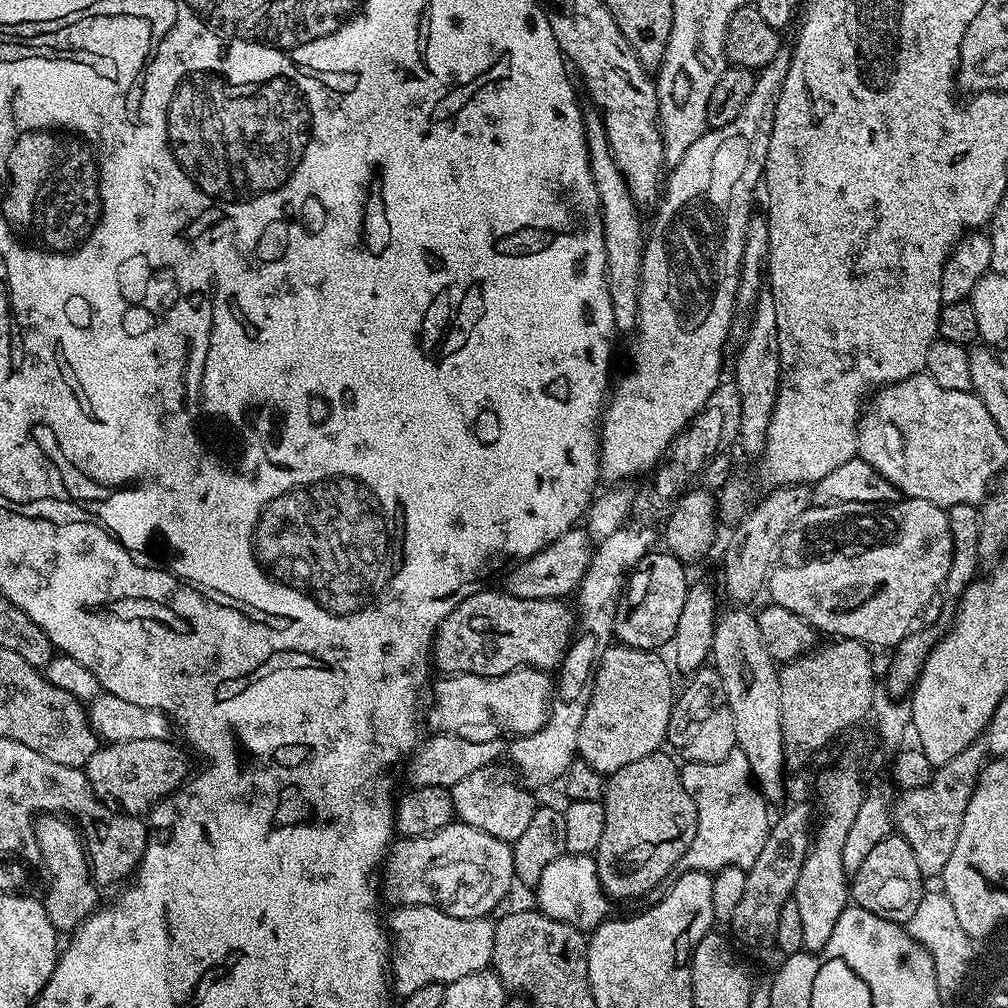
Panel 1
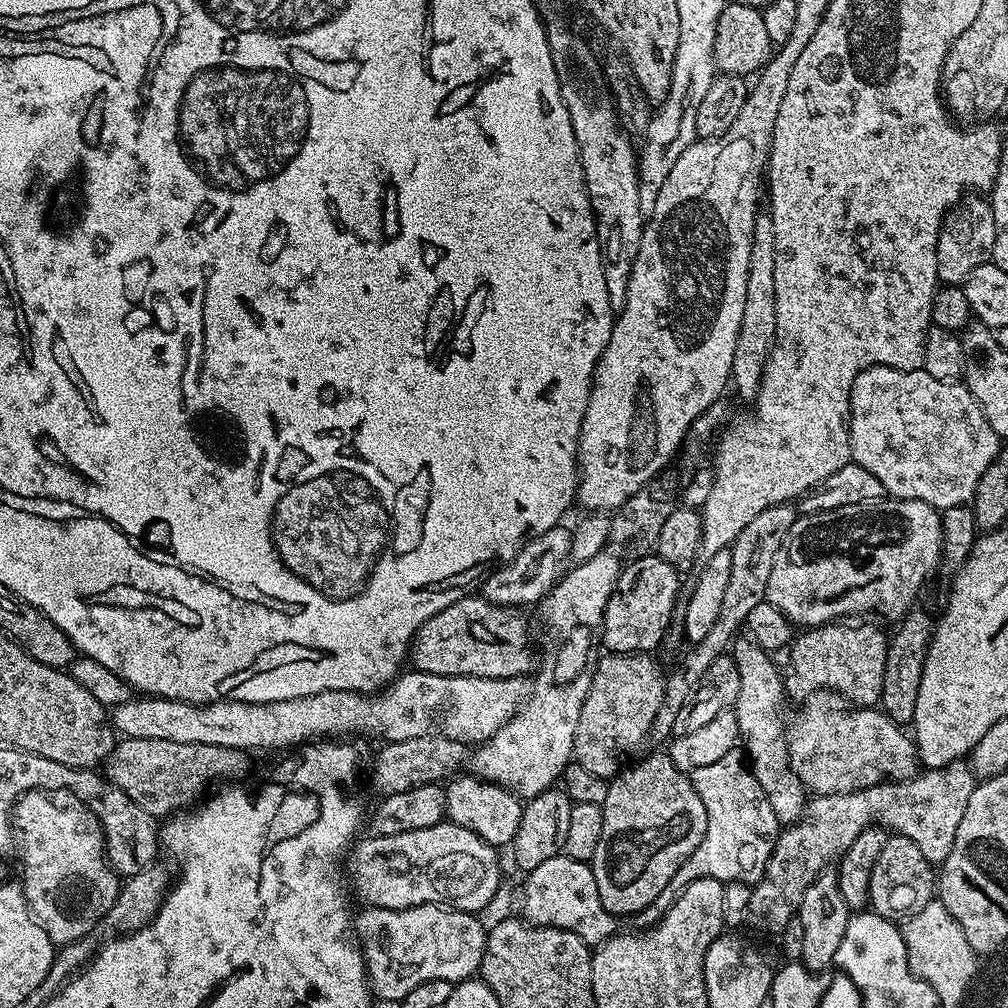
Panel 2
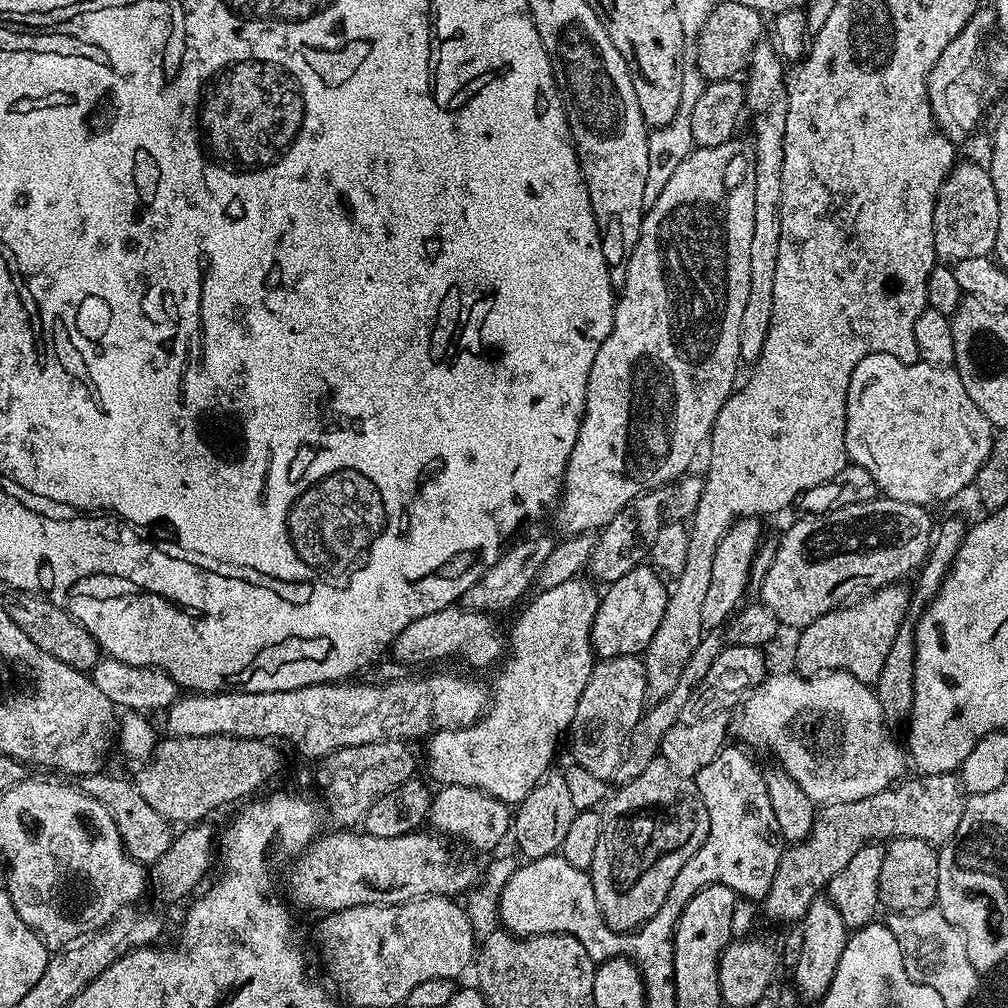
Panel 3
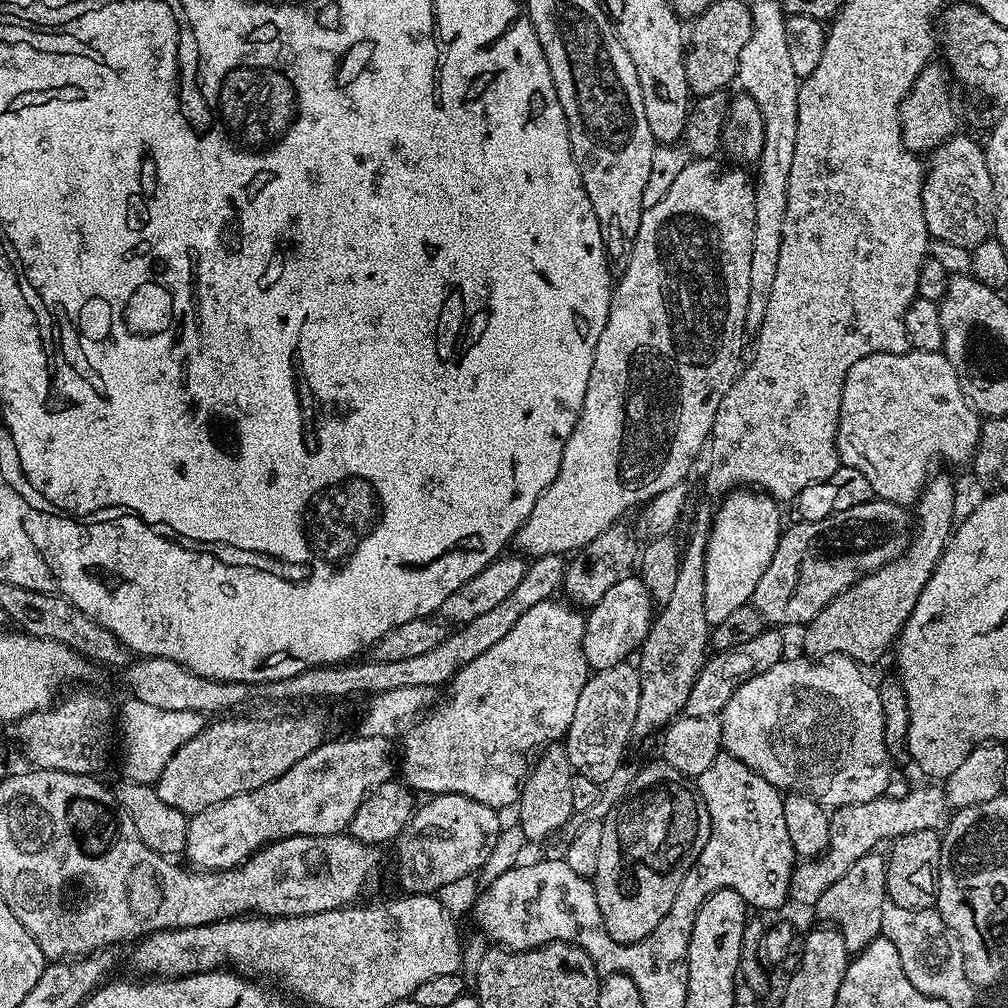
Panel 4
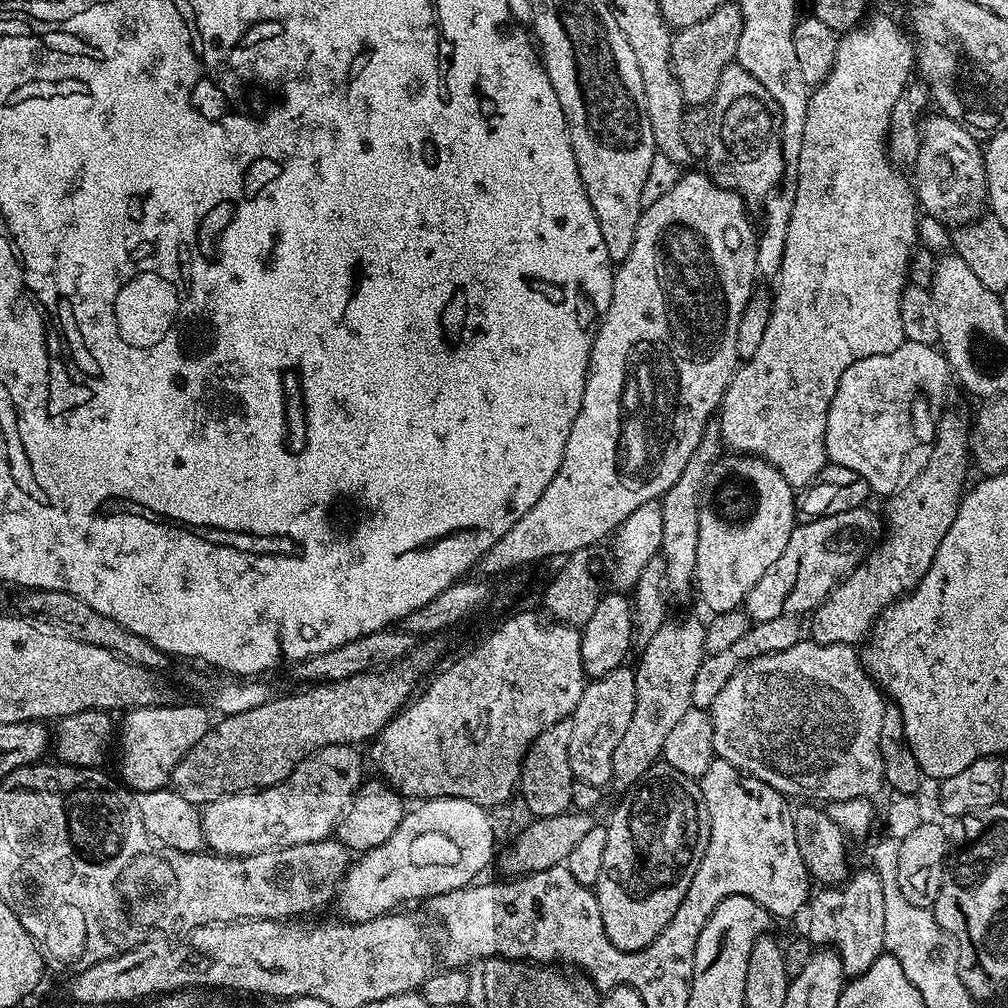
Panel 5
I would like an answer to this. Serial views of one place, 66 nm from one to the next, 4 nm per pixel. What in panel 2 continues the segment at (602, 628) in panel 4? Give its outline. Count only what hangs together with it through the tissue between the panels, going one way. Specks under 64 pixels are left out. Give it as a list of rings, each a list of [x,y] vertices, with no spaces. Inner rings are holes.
[[[640,554],[633,564],[623,565],[616,589],[606,606],[602,644],[608,652],[651,653],[664,640],[672,615],[676,612],[676,599],[680,596],[681,573],[670,562],[655,554]]]

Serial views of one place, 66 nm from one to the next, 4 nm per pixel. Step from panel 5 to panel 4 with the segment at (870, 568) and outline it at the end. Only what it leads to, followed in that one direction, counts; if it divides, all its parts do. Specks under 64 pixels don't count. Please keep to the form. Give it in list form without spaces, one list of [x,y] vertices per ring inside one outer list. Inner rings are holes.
[[[933,475],[924,485],[919,500],[914,505],[916,511],[916,537],[911,537],[907,553],[882,565],[878,570],[864,575],[857,584],[852,584],[842,594],[838,594],[813,618],[803,629],[804,648],[809,657],[827,658],[829,656],[848,656],[861,666],[869,666],[884,655],[889,655],[890,649],[895,645],[896,638],[904,628],[905,622],[910,618],[926,582],[930,582],[932,572],[948,545],[948,537],[954,531],[956,516],[956,488],[948,476]]]

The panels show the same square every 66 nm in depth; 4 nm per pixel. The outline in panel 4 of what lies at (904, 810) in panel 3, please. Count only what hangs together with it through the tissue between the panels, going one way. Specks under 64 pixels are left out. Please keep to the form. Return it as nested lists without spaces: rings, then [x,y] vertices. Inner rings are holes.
[[[928,782],[925,788],[916,788],[905,796],[892,796],[885,794],[861,804],[851,804],[835,809],[828,821],[830,838],[826,850],[820,856],[804,858],[793,867],[792,881],[788,887],[791,903],[808,904],[815,906],[818,898],[858,862],[867,852],[877,851],[881,846],[887,845],[893,840],[906,834],[914,834],[918,830],[934,830],[940,832],[947,828],[950,819],[950,805],[943,787]]]

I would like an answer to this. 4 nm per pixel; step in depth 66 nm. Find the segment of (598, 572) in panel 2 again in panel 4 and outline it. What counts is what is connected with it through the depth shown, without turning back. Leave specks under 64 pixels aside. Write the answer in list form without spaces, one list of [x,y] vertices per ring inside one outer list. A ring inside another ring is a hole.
[[[553,598],[546,602],[538,602],[538,606],[526,610],[526,614],[522,614],[522,618],[518,618],[518,622],[514,622],[510,631],[494,646],[490,646],[490,650],[486,650],[486,654],[478,654],[478,658],[474,658],[474,662],[466,662],[466,666],[462,666],[462,670],[458,670],[458,674],[454,674],[454,678],[449,680],[446,685],[448,693],[445,694],[444,701],[441,704],[439,701],[431,710],[425,711],[416,721],[415,726],[404,733],[402,737],[404,753],[401,756],[399,753],[398,756],[398,772],[403,783],[407,784],[413,793],[428,792],[429,797],[442,794],[462,794],[474,802],[482,802],[497,810],[508,808],[511,804],[513,807],[519,801],[520,790],[524,787],[524,778],[528,775],[528,770],[534,763],[534,757],[541,751],[542,746],[567,736],[570,722],[574,722],[574,709],[578,707],[578,694],[582,694],[582,686],[586,686],[590,675],[586,654],[582,654],[585,613],[567,603],[559,604],[558,601],[559,599]]]

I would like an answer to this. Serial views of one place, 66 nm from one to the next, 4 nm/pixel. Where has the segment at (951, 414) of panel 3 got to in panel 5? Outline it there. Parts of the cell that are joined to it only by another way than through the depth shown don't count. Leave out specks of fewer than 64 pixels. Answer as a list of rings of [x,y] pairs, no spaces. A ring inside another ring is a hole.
[[[905,340],[898,350],[862,358],[842,374],[834,402],[826,414],[826,454],[831,463],[846,466],[866,478],[869,489],[887,498],[901,487],[904,455],[908,452],[908,423],[916,392],[940,396],[950,384],[948,360],[939,347]]]

